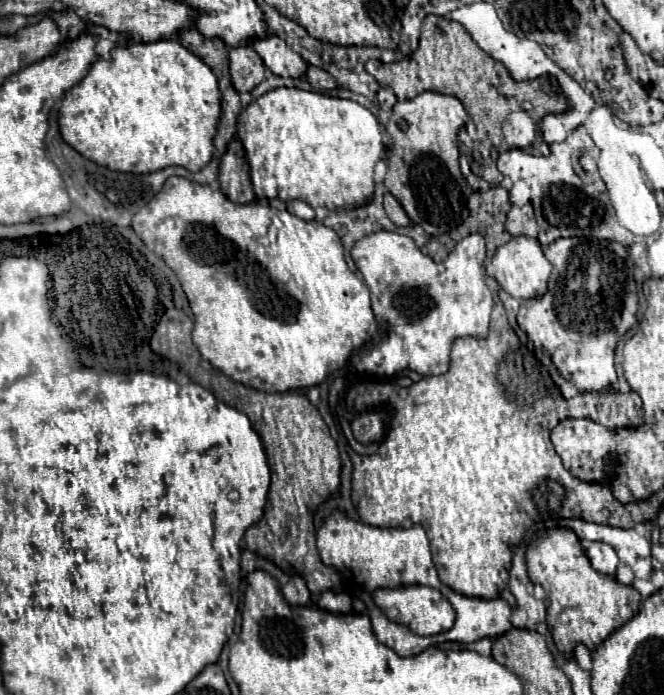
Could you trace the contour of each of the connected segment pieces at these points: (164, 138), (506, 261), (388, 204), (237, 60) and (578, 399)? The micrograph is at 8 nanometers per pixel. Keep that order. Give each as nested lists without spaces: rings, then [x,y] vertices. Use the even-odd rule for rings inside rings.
[[[176,38],[170,40],[158,40],[158,42],[148,42],[148,44],[130,44],[130,46],[116,46],[112,50],[112,60],[104,60],[98,58],[90,72],[74,86],[70,88],[60,104],[60,116],[58,116],[58,124],[60,124],[60,134],[62,138],[76,148],[82,156],[90,158],[92,162],[106,166],[110,170],[120,170],[120,172],[132,172],[132,174],[150,174],[156,170],[162,170],[166,166],[184,166],[190,172],[198,172],[200,168],[204,168],[212,156],[214,156],[214,134],[216,134],[216,126],[218,126],[218,118],[220,118],[220,90],[218,90],[218,80],[212,74],[212,70],[190,50],[186,50]]]
[[[516,236],[516,238],[510,238],[506,244],[498,246],[494,258],[486,266],[486,272],[488,276],[494,276],[510,296],[514,296],[516,300],[526,300],[526,298],[542,298],[542,294],[546,294],[552,266],[542,254],[540,242],[536,238]]]
[[[390,192],[384,196],[384,210],[386,210],[388,218],[390,218],[396,226],[410,226],[410,224],[412,224],[410,218],[408,218],[408,214],[406,214],[404,208],[400,206],[400,202],[398,202]]]
[[[250,44],[230,48],[230,76],[238,92],[250,92],[264,80],[264,62]]]
[[[636,392],[578,394],[574,396],[574,418],[590,418],[612,430],[622,426],[638,426],[642,422],[642,400]]]

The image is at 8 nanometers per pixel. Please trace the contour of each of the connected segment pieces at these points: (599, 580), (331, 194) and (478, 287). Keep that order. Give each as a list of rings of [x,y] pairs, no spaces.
[[[566,528],[540,532],[526,552],[528,576],[540,584],[548,596],[548,628],[562,656],[570,660],[574,648],[584,644],[590,652],[596,650],[614,630],[624,626],[640,608],[642,596],[632,586],[622,586],[610,576],[602,576],[590,566],[578,536]]]
[[[274,88],[250,102],[240,112],[238,122],[238,136],[246,150],[258,198],[298,198],[312,208],[326,206],[328,210],[340,210],[364,206],[374,196],[374,166],[386,156],[386,144],[376,116],[358,102],[298,88]]]
[[[388,230],[360,238],[350,254],[370,288],[372,312],[384,338],[354,350],[350,362],[358,372],[384,378],[402,370],[414,370],[422,376],[444,374],[456,338],[488,336],[494,298],[484,282],[486,246],[480,234],[466,236],[440,264],[422,254],[410,236]]]

